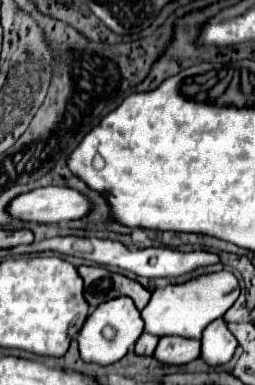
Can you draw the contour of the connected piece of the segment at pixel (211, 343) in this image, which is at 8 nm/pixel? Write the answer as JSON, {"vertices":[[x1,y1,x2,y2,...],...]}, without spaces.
{"vertices":[[215,319,205,327,201,337,201,359,209,367,219,367,229,363,235,349,237,349,237,339,227,329,227,323,223,319]]}

